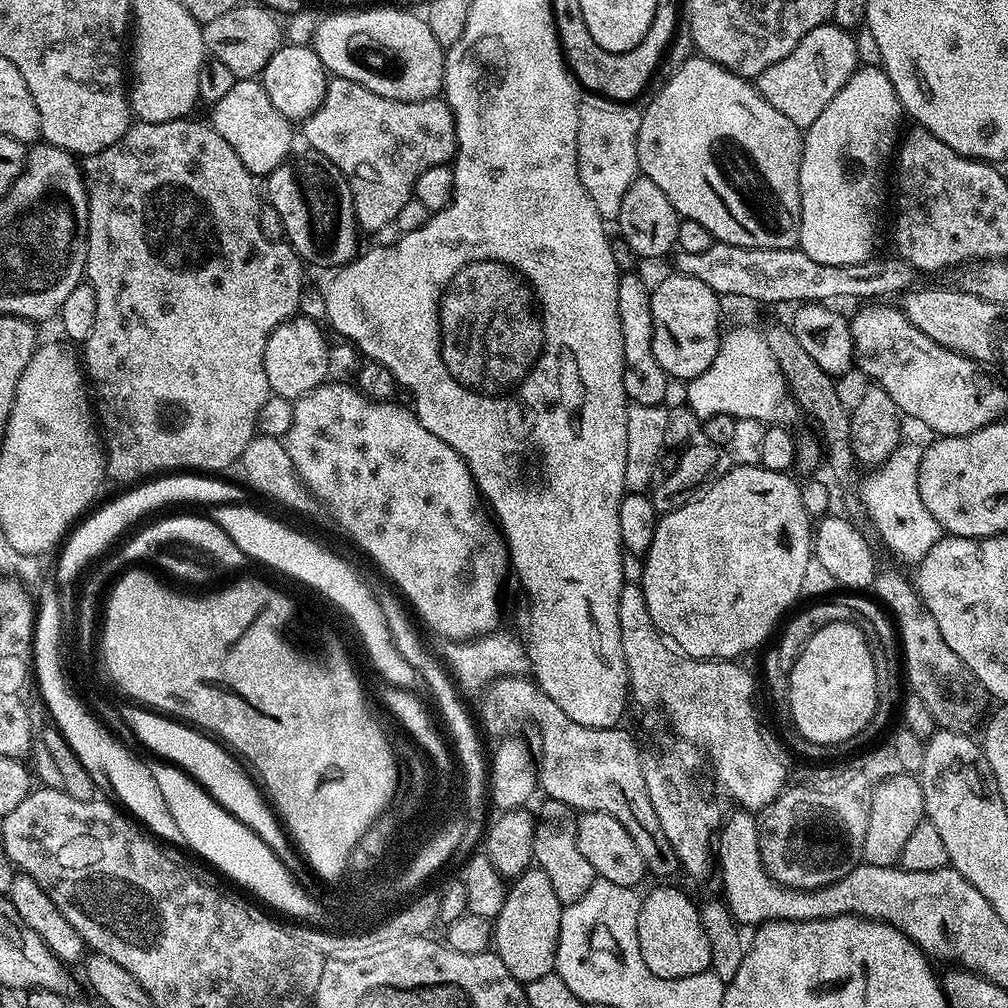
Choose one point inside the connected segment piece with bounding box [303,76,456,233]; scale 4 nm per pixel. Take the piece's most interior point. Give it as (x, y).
(381, 145)

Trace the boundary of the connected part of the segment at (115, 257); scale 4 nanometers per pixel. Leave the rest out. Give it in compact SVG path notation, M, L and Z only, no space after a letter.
M192 119L153 124L133 123L126 130L126 134L122 134L122 138L114 142L114 146L106 146L106 150L85 156L82 160L84 184L88 188L86 280L92 285L98 298L94 330L90 330L90 338L82 344L82 364L95 399L104 403L101 408L99 405L98 420L106 441L106 476L109 481L117 480L124 484L120 486L135 485L165 470L195 470L201 474L220 474L223 468L230 467L235 460L237 463L243 457L246 446L252 441L252 437L257 435L258 410L266 406L270 395L264 369L266 342L276 327L299 313L300 296L306 291L305 265L291 244L267 241L260 230L256 232L256 224L244 224L244 200L220 200L220 184L216 184L216 131L212 129L211 123L199 124Z

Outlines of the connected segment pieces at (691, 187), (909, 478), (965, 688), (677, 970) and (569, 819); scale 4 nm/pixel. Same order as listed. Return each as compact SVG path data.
M693 55L693 60L688 60L664 85L660 88L660 93L649 102L643 105L640 113L640 129L638 130L638 138L636 139L636 157L640 163L640 172L648 177L650 182L654 182L654 186L658 186L658 190L662 190L666 194L666 198L670 198L670 202L674 206L674 210L685 220L693 220L706 226L706 230L710 230L713 241L722 244L733 244L734 246L742 246L743 248L795 248L800 242L800 153L802 151L802 132L794 126L794 122L790 122L790 118L786 118L786 114L778 114L778 110L774 110L774 106L770 106L770 102L766 102L766 98L760 96L760 91L756 89L755 83L749 82L745 77L735 76L733 72L727 72L721 64L716 64L712 60L705 60L703 56Z
M901 442L886 458L886 462L873 467L872 472L860 484L858 495L864 503L867 519L872 519L878 535L896 556L918 562L942 538L940 523L926 510L922 494L918 494L918 466L922 462L921 445Z
M894 569L877 571L872 579L871 595L890 613L898 633L899 647L904 647L904 668L908 671L908 684L911 695L926 702L926 710L934 714L937 725L950 732L971 733L972 727L984 712L986 693L976 680L976 675L946 646L934 614L930 614L920 601L913 581L899 576Z
M676 888L643 893L638 910L638 946L642 962L658 978L686 978L711 969L710 944L699 918L699 907Z
M541 799L540 809L535 809L534 838L532 839L532 859L535 867L550 878L550 886L554 886L554 894L558 894L561 905L567 906L578 902L590 886L598 879L593 866L586 860L585 855L578 850L578 834L576 824L577 809L557 800Z

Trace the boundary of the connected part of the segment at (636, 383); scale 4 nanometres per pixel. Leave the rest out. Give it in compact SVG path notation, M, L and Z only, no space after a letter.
M637 274L621 275L618 282L618 322L622 326L624 392L632 404L663 405L668 396L670 377L658 366L652 349L652 288Z

